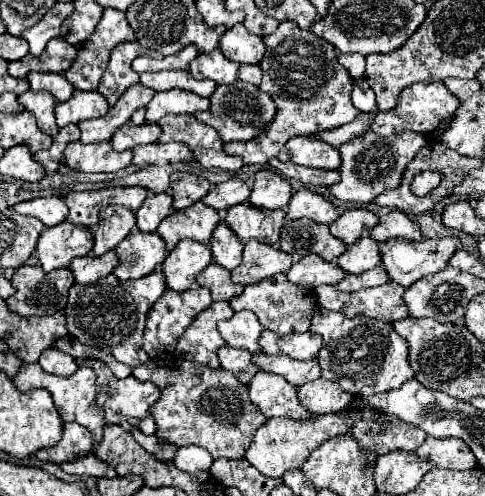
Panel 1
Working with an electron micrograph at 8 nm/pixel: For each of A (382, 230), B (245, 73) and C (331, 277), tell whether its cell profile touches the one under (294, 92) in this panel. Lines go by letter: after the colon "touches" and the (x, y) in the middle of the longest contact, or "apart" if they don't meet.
A: apart
B: touches (262, 73)
C: apart

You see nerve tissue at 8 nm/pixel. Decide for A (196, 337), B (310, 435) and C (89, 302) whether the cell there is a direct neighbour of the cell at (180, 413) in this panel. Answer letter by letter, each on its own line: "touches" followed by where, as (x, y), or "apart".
A: touches (197, 362)
B: touches (253, 436)
C: touches (141, 364)

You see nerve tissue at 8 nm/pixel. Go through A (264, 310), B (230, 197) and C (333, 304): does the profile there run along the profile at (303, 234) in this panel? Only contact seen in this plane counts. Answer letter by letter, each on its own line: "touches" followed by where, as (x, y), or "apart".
A: apart
B: apart
C: apart

